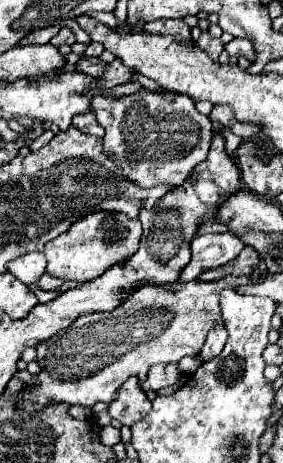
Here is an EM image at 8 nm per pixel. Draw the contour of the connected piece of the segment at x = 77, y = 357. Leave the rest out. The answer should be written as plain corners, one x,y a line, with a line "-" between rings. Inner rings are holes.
267,273
257,279
227,275
211,283
195,279
165,287
143,285
125,305
109,313
79,317
69,329
57,333
57,337
37,345
37,359
43,365
43,371
37,375
41,385
25,387
25,397
21,397
19,407
35,413
51,401
85,407
93,407
99,401
111,403
129,377
139,377
139,383
143,383
151,365
177,363
185,355
199,355
207,333
217,325
225,325
219,305
221,291
257,283
265,277
-
43,359
47,359
47,367

